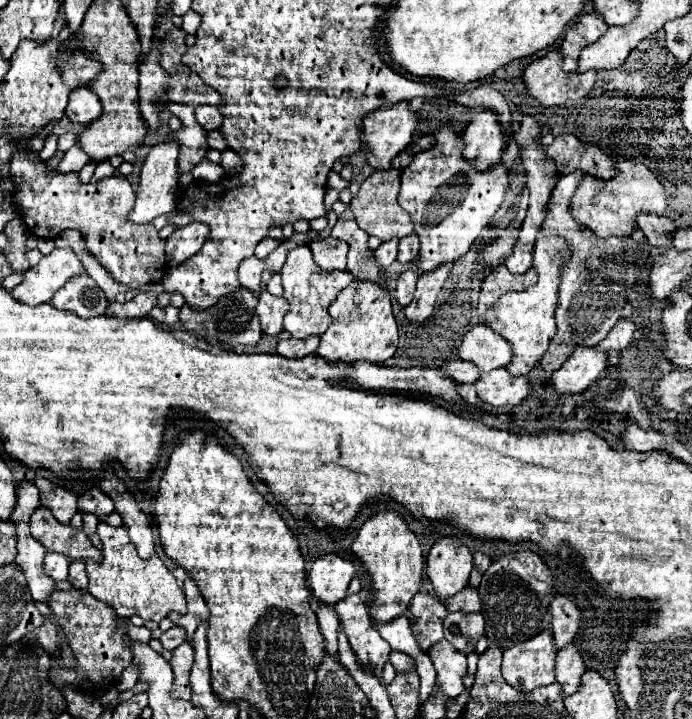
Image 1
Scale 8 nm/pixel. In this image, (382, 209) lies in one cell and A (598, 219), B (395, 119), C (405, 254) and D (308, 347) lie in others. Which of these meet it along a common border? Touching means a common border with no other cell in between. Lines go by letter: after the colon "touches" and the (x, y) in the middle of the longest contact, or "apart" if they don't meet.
A: apart
B: touches (383, 169)
C: touches (406, 235)
D: apart

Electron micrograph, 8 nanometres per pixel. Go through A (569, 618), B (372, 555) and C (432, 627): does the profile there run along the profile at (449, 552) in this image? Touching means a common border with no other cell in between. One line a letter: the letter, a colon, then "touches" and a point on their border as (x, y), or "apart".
A: apart
B: touches (424, 564)
C: touches (438, 597)

